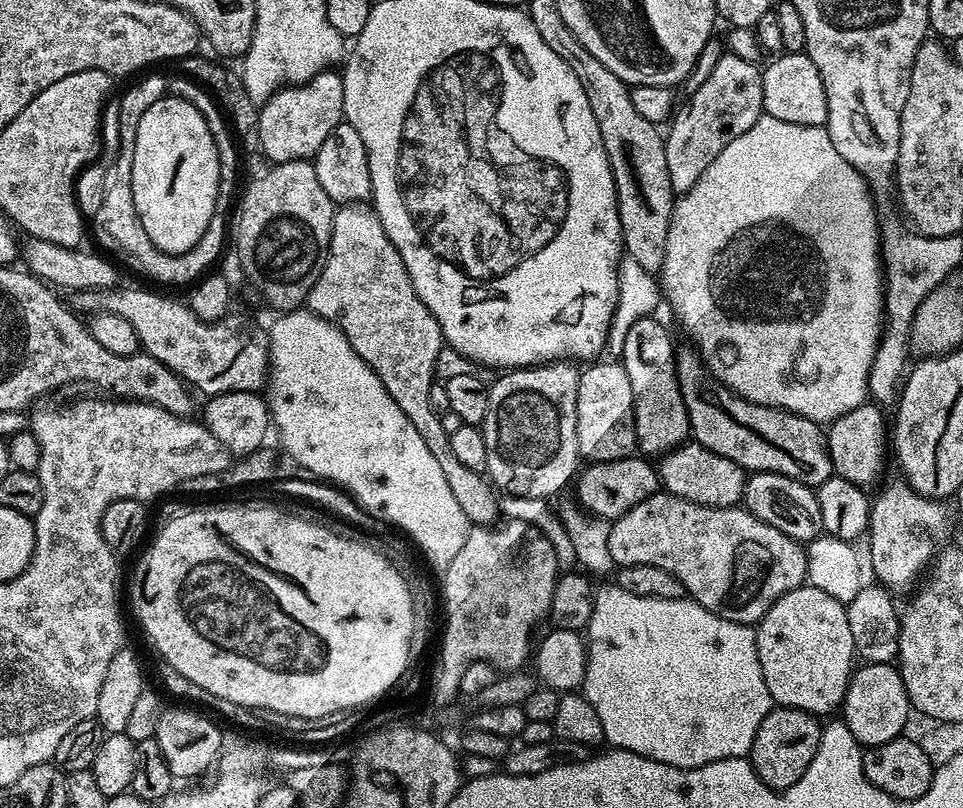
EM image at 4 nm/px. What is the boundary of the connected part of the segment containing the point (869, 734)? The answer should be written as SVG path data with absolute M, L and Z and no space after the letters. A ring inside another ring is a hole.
M861 663L848 680L848 689L842 705L844 725L854 734L862 746L871 746L890 742L905 731L908 724L908 691L900 677L899 667L895 663Z

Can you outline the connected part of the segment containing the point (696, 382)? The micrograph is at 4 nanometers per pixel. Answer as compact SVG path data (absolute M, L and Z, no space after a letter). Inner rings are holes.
M687 347L676 348L676 377L678 386L682 390L682 398L686 402L686 414L690 418L692 427L690 436L695 443L701 444L703 448L714 454L722 454L722 458L730 458L730 462L734 462L739 468L749 473L786 474L786 478L794 478L794 482L807 484L813 490L819 488L822 482L826 482L834 475L832 459L828 453L828 437L821 425L793 412L788 412L785 408L762 406L742 398L731 388L721 384L717 376L713 376L695 347Z

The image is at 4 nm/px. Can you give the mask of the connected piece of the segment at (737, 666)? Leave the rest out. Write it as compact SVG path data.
M608 582L605 588L595 589L593 614L586 627L586 643L588 666L584 675L582 694L588 699L590 706L594 706L598 718L602 721L604 739L612 748L625 748L627 752L633 752L650 758L654 762L662 762L675 768L701 768L710 762L744 758L752 749L755 734L762 725L762 720L774 708L770 690L766 690L766 678L762 678L762 662L758 662L755 627L750 624L730 622L726 618L718 618L718 614L706 610L697 600L642 598L638 594L626 594L626 590L617 588L615 583Z

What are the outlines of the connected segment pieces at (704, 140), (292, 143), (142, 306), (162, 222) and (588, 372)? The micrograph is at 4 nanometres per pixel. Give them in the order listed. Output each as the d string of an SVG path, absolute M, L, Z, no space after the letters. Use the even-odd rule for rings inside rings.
M725 51L718 59L718 64L710 70L706 82L691 93L692 101L688 109L675 113L671 121L672 129L664 136L666 170L670 173L673 193L689 192L694 182L706 174L706 166L710 166L710 162L714 162L714 158L718 158L718 154L722 154L722 150L726 150L726 146L738 138L738 134L746 134L746 130L750 130L750 126L754 126L754 122L765 115L763 77L760 64L751 64Z
M339 71L320 72L304 84L279 88L258 108L259 151L269 156L272 164L312 160L322 142L330 138L330 130L344 120L344 77Z
M117 286L115 288L107 288L106 290L94 290L93 292L78 292L71 297L71 307L75 309L77 313L85 314L99 314L105 312L106 314L119 314L122 318L126 318L126 322L130 322L130 326L134 326L134 334L138 334L140 339L140 346L143 351L148 355L158 358L158 362L162 362L168 369L174 373L175 376L181 376L184 379L184 383L191 386L197 393L205 392L205 397L211 398L218 394L226 394L227 392L260 392L268 383L270 375L270 365L268 363L268 334L262 327L259 328L256 324L251 324L248 320L243 320L240 316L235 314L229 314L221 318L221 320L206 321L202 318L198 318L198 314L187 303L184 304L180 300L175 300L172 296L163 296L163 291L152 290L156 292L147 292L144 288L123 288L123 286Z
M171 94L154 102L154 106L142 114L142 122L138 122L132 167L134 210L138 210L138 218L146 234L150 234L150 242L154 242L158 250L166 250L166 254L182 254L193 248L198 238L206 234L206 226L210 226L218 198L219 181L220 155L210 134L210 126L206 126L206 118L202 118L202 114L198 114L190 102Z
M603 360L589 363L581 371L578 382L578 450L585 461L594 464L625 460L637 451L634 386L630 386L630 377L626 374L623 363L616 361L615 364L612 360Z

